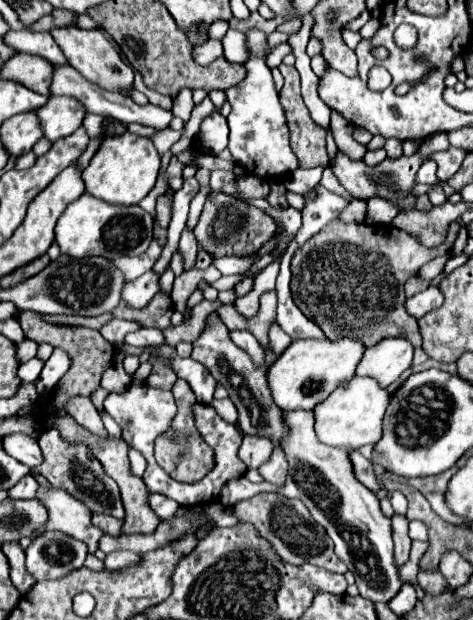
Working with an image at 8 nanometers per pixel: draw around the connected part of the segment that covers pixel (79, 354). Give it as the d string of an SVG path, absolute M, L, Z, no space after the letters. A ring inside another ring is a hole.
M20 312L18 322L20 322L26 338L32 338L36 342L48 342L52 346L60 346L72 358L70 370L60 380L60 388L64 388L64 392L68 392L70 396L90 396L100 386L100 376L106 368L112 366L116 348L108 340L104 340L98 330L52 326L52 324L46 324L44 320L40 320L40 314L36 314L36 312L34 314L32 312Z

